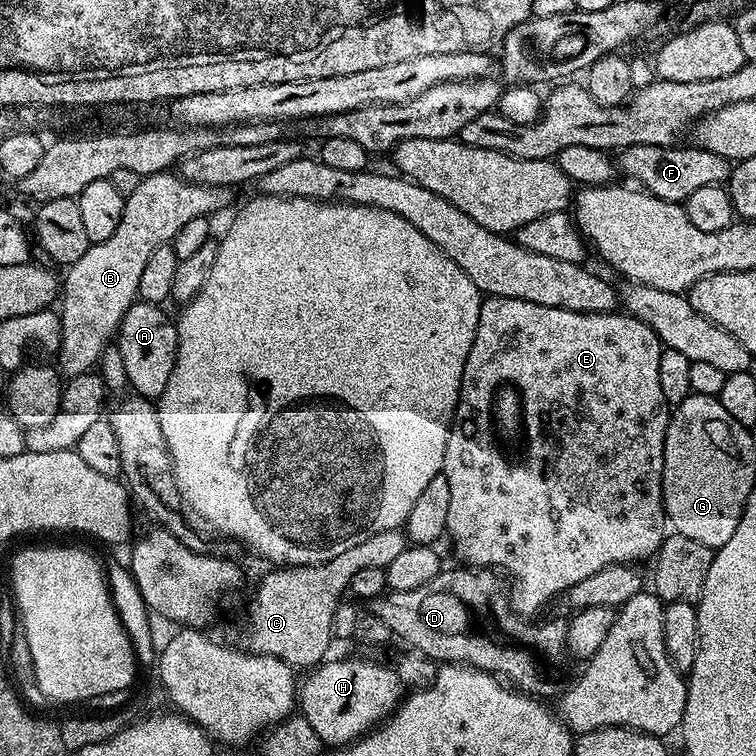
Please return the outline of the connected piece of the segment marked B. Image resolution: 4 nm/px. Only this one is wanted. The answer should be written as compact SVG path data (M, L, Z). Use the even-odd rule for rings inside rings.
M172 170L140 179L134 194L124 201L118 230L114 230L106 242L89 244L86 254L82 254L78 262L67 265L65 272L68 273L62 276L64 305L58 308L58 371L61 377L81 376L99 365L102 350L113 343L126 310L137 299L138 281L150 254L154 254L158 246L171 244L190 218L211 217L212 212L222 211L231 202L232 193L231 187L211 188L209 184L195 184Z

